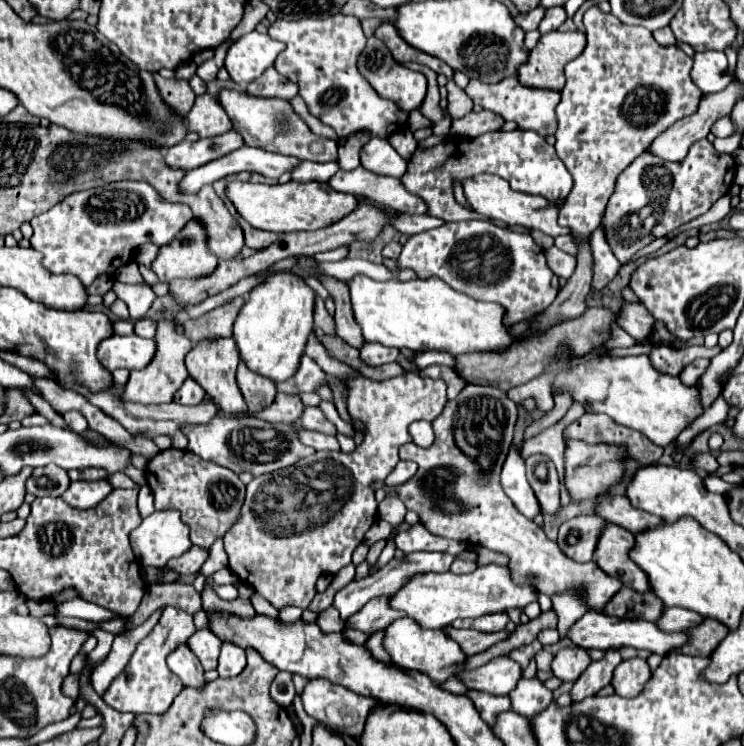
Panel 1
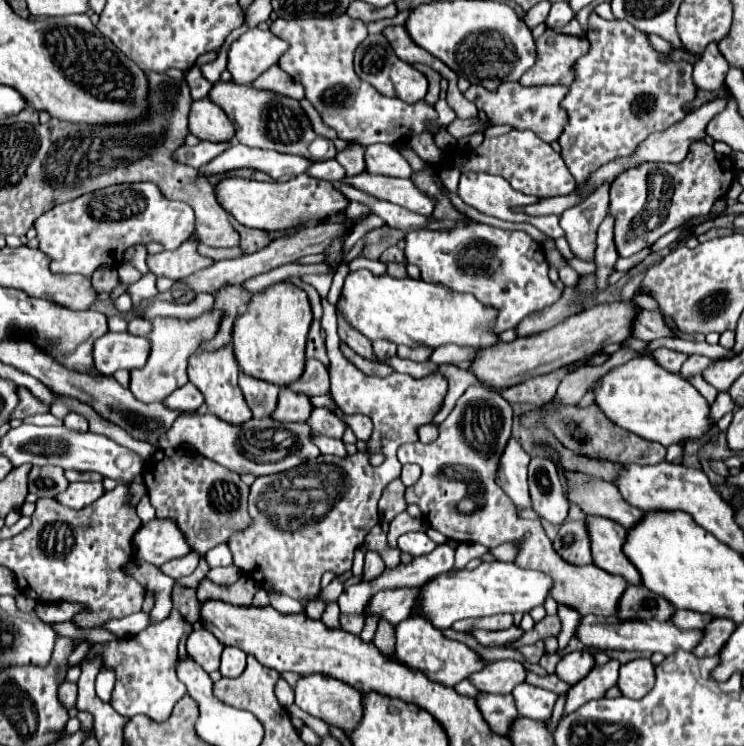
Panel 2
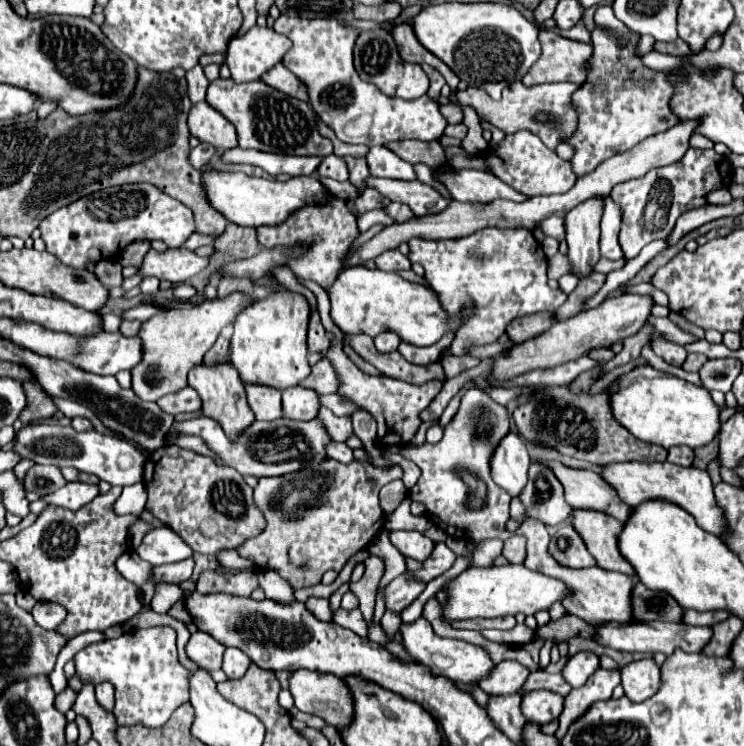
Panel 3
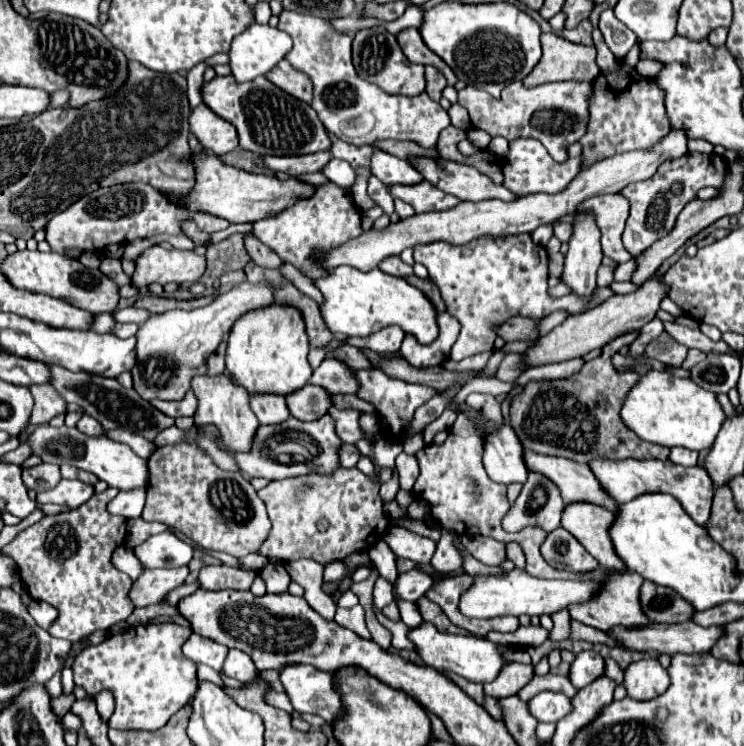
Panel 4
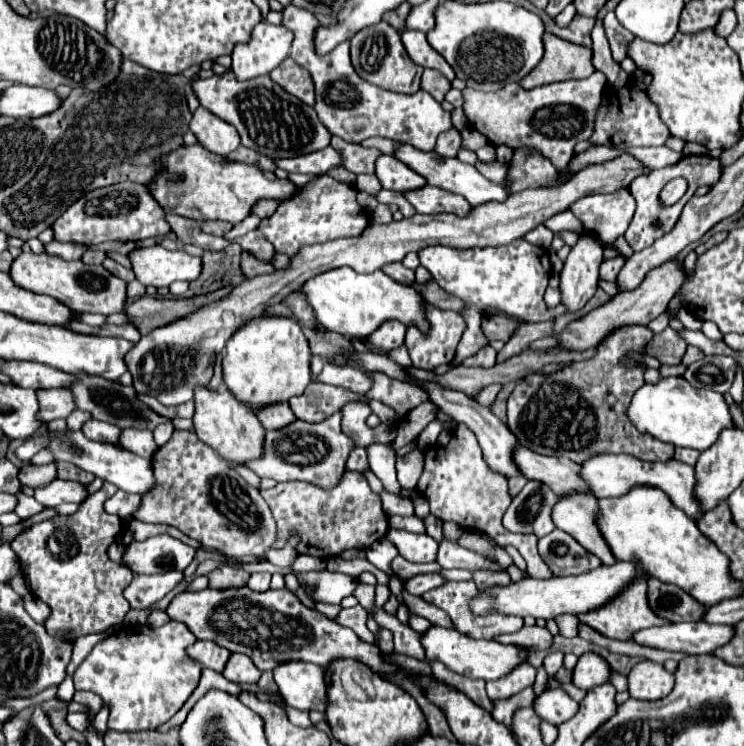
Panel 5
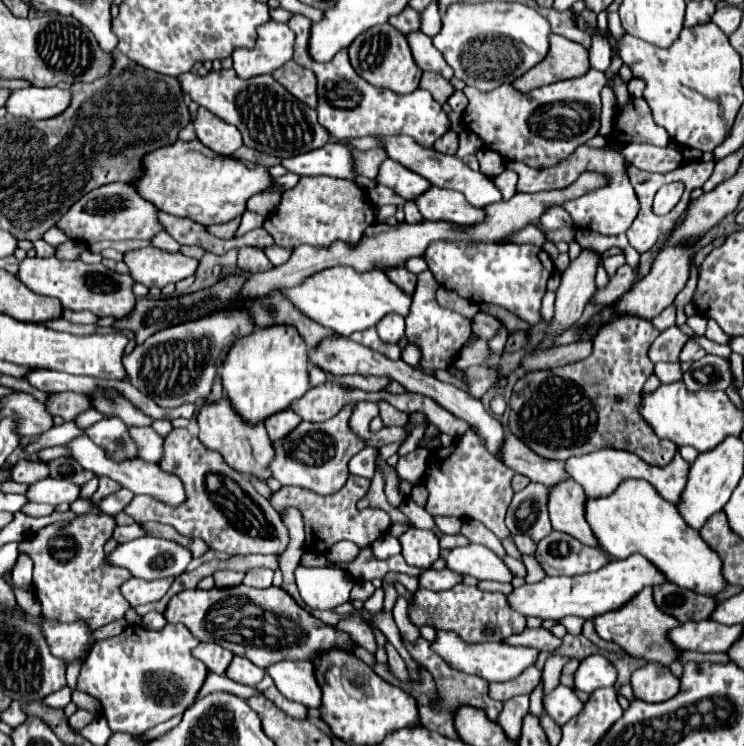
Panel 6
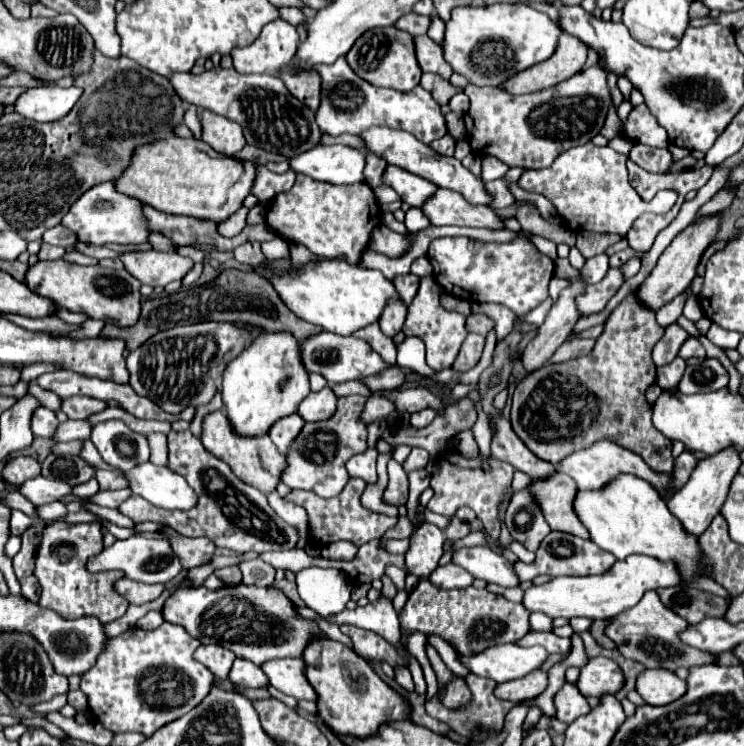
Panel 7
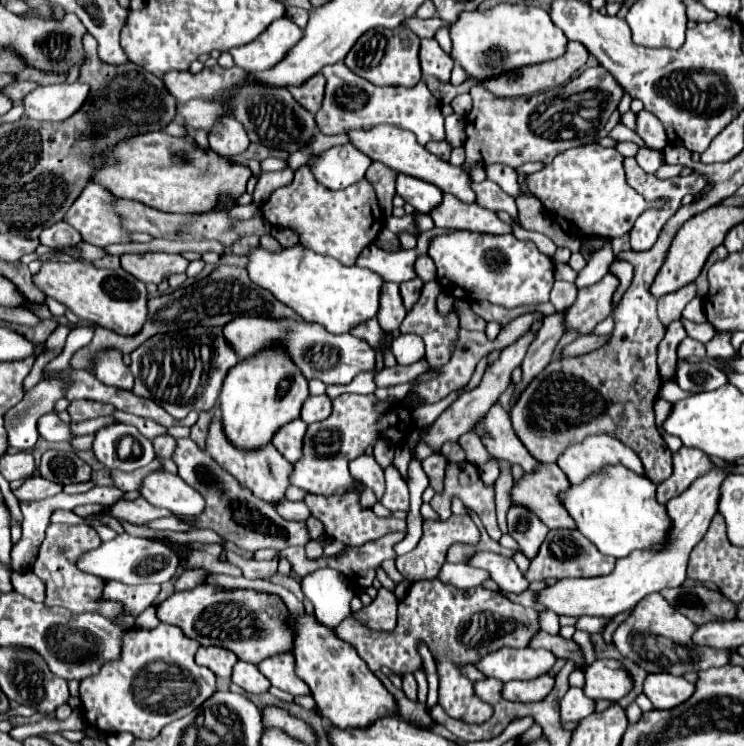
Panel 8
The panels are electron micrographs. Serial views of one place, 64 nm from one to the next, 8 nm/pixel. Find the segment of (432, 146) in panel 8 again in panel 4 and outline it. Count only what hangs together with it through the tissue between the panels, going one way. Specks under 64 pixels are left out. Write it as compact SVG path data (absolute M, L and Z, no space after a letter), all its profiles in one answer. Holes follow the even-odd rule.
M448 126L446 130L440 132L440 138L438 138L438 144L436 144L436 150L440 154L440 158L448 158L448 160L456 160L452 156L456 156L456 146L458 142L464 140L464 130L460 128L454 128L454 126Z

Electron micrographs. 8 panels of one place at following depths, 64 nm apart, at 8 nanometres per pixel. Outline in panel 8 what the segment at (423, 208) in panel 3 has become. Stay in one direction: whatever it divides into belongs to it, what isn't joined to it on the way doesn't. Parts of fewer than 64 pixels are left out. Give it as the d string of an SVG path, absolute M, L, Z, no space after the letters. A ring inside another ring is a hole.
M444 194L442 206L432 210L432 220L436 228L450 230L474 230L488 234L510 234L512 226L502 222L496 212L486 210L478 204L464 204L458 198L448 198Z

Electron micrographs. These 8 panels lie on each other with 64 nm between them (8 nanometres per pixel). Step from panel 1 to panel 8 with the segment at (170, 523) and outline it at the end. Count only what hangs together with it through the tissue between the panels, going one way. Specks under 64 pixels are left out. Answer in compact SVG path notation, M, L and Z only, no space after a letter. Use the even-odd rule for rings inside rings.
M124 532L108 542L102 542L98 548L94 548L90 552L80 554L76 566L82 572L100 576L106 582L116 580L122 584L148 584L148 582L162 584L174 576L174 572L178 568L178 558L176 558L176 554L172 554L172 550L168 550L168 546L164 546L164 542L134 538Z

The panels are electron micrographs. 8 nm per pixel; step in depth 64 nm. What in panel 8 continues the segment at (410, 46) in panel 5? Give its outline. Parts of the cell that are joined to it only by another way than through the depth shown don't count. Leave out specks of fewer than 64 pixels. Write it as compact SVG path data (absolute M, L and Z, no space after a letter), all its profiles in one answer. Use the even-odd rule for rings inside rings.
M432 38L432 40L422 40L422 46L420 46L420 64L422 64L422 74L424 76L434 76L440 82L448 82L454 60Z

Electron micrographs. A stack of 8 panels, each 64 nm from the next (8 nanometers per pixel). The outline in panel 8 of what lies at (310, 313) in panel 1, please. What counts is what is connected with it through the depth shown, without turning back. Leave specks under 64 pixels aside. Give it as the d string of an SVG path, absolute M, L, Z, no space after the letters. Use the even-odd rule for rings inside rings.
M270 350L268 354L242 360L228 372L218 398L224 434L240 450L260 450L272 442L284 424L300 418L300 408L306 398L308 382L284 354Z

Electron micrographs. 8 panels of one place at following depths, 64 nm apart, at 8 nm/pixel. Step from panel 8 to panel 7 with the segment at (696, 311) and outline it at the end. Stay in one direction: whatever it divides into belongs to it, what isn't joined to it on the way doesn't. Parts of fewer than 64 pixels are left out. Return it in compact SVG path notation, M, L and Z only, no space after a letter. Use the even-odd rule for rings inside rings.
M690 296L686 306L684 306L684 316L692 322L698 322L700 318L704 318L704 312L700 308L700 302L698 302L698 296Z

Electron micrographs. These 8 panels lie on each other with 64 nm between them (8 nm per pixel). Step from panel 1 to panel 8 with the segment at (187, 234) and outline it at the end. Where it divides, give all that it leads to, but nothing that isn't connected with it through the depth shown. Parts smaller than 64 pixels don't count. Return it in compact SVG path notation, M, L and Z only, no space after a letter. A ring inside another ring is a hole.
M148 252L148 254L124 254L120 256L120 266L140 278L142 282L160 284L172 274L180 274L186 270L188 260L180 254L166 252Z

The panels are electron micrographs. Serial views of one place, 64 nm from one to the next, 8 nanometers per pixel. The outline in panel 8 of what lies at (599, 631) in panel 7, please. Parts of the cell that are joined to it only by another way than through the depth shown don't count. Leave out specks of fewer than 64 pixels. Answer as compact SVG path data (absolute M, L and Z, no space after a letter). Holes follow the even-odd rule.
M630 609L612 618L612 622L608 624L608 628L606 628L606 630L604 630L604 634L602 634L602 636L604 636L604 640L606 640L608 644L612 642L612 634L614 634L615 630L618 628L620 622L623 622L630 615L632 610L633 609Z

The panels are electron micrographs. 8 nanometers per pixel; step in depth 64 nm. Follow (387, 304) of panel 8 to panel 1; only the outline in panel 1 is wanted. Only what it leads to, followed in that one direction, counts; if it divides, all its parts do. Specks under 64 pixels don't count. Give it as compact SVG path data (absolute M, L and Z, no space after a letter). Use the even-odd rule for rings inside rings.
M364 344L364 350L360 350L360 356L364 362L372 364L372 366L380 366L386 362L394 362L398 358L398 348L388 348L388 346L380 346L380 344Z

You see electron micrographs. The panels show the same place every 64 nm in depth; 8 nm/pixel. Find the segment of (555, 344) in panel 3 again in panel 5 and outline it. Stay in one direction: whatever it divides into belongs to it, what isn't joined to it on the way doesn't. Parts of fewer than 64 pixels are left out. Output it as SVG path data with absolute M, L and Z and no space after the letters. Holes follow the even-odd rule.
M676 258L666 260L664 264L656 266L650 274L646 274L644 282L630 290L630 292L622 292L616 294L614 298L610 298L606 304L602 304L600 308L592 310L590 314L582 316L580 320L570 322L570 326L560 334L562 346L570 348L570 350L588 350L588 348L596 348L600 344L600 338L604 338L604 334L610 334L616 326L626 326L626 324L648 324L650 320L654 320L656 316L660 316L662 312L668 310L668 302L676 296L676 292L682 288L684 284L684 270L680 268L682 264Z

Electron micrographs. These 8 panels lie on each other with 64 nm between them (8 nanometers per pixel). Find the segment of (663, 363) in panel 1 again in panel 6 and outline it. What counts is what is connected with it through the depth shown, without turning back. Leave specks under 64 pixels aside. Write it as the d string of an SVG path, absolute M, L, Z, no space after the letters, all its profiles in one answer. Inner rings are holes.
M670 326L664 330L652 344L650 360L652 362L678 362L678 354L688 342L688 334L684 334L678 326Z

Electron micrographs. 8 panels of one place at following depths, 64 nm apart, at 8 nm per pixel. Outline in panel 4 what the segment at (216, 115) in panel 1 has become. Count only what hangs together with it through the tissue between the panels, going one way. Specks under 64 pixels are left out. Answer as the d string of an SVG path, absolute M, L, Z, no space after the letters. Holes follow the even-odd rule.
M200 104L190 114L190 130L200 140L200 144L214 154L228 154L238 148L236 128L216 116L208 106Z

